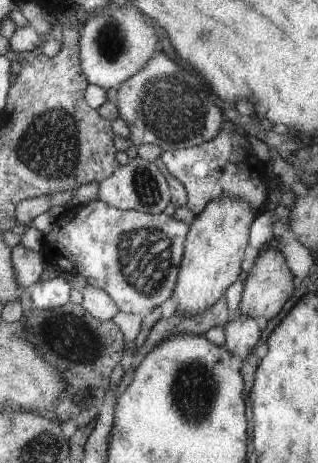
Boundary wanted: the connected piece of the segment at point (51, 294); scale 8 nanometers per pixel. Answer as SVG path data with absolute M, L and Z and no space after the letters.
M52 276L47 281L41 280L34 286L30 299L35 308L41 310L57 309L70 303L69 282L62 276Z

